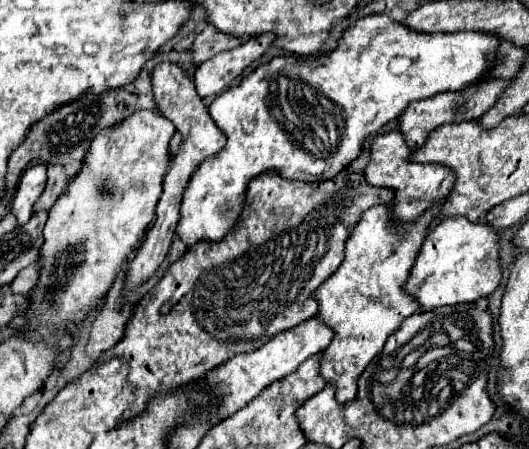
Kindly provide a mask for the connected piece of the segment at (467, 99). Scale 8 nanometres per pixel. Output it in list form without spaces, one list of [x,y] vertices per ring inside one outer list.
[[[482,79],[462,91],[454,91],[454,93],[438,93],[430,99],[424,99],[424,101],[416,101],[416,103],[410,103],[402,115],[398,117],[398,131],[404,135],[404,141],[408,143],[408,147],[418,149],[424,145],[426,137],[430,135],[430,131],[434,131],[436,127],[444,125],[444,123],[462,123],[462,121],[468,121],[468,119],[478,119],[484,111],[488,111],[496,99],[500,97],[500,93],[510,85],[510,81],[504,81],[504,79]]]

